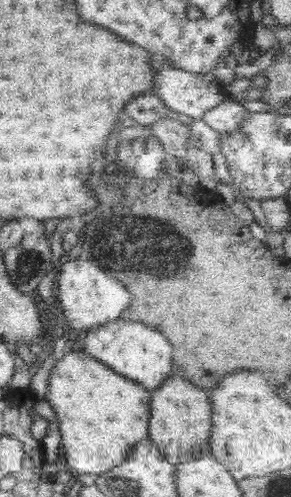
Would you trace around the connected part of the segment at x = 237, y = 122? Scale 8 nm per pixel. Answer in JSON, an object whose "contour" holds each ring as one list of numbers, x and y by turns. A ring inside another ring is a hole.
{"contour":[[227,100,205,113,203,120,219,133,237,133,253,113,236,100]]}

